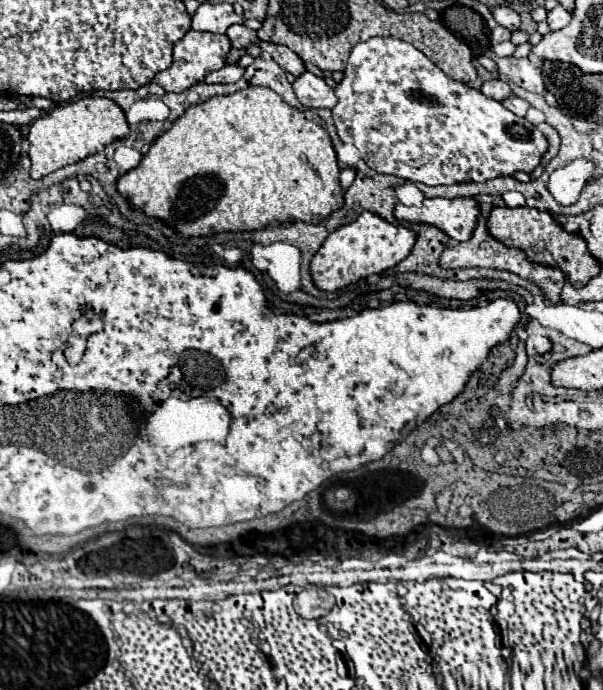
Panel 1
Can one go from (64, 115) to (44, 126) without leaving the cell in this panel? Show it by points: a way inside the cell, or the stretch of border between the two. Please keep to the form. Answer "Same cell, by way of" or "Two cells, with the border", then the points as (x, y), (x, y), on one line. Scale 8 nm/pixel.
Same cell, by way of (57, 123)

